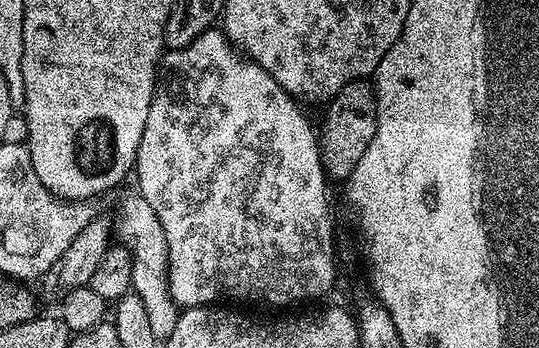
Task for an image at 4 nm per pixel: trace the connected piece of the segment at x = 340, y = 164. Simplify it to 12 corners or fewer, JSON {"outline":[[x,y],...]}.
{"outline":[[354,80],[326,105],[319,157],[346,181],[377,130],[374,87]]}

